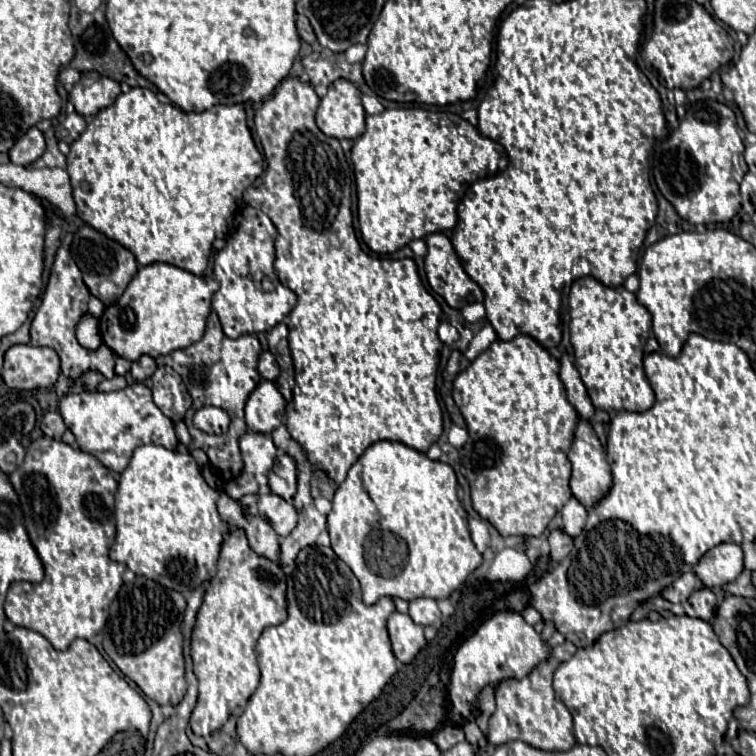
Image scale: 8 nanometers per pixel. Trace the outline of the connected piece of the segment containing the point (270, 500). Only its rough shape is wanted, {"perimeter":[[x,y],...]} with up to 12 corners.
{"perimeter":[[275,493],[259,497],[259,517],[279,535],[297,525],[295,507]]}

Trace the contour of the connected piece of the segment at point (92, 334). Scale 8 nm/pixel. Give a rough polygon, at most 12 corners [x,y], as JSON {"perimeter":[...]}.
{"perimeter":[[85,315],[77,339],[89,351],[101,347],[97,319]]}

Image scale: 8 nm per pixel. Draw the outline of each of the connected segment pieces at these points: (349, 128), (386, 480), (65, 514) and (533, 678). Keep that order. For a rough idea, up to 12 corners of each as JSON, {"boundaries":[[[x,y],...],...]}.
{"boundaries":[[[335,81],[317,109],[319,129],[357,139],[365,129],[361,91]],[[377,441],[327,515],[363,603],[481,565],[451,465]],[[49,437],[9,479],[41,583],[5,615],[63,651],[103,629],[125,565],[117,481]],[[553,647],[527,677],[495,687],[487,743],[519,739],[543,751],[577,743],[551,687],[577,647]]]}

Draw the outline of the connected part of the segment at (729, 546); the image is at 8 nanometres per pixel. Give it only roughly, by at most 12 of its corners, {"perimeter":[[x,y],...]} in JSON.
{"perimeter":[[737,543],[709,549],[693,571],[705,587],[743,571]]}

